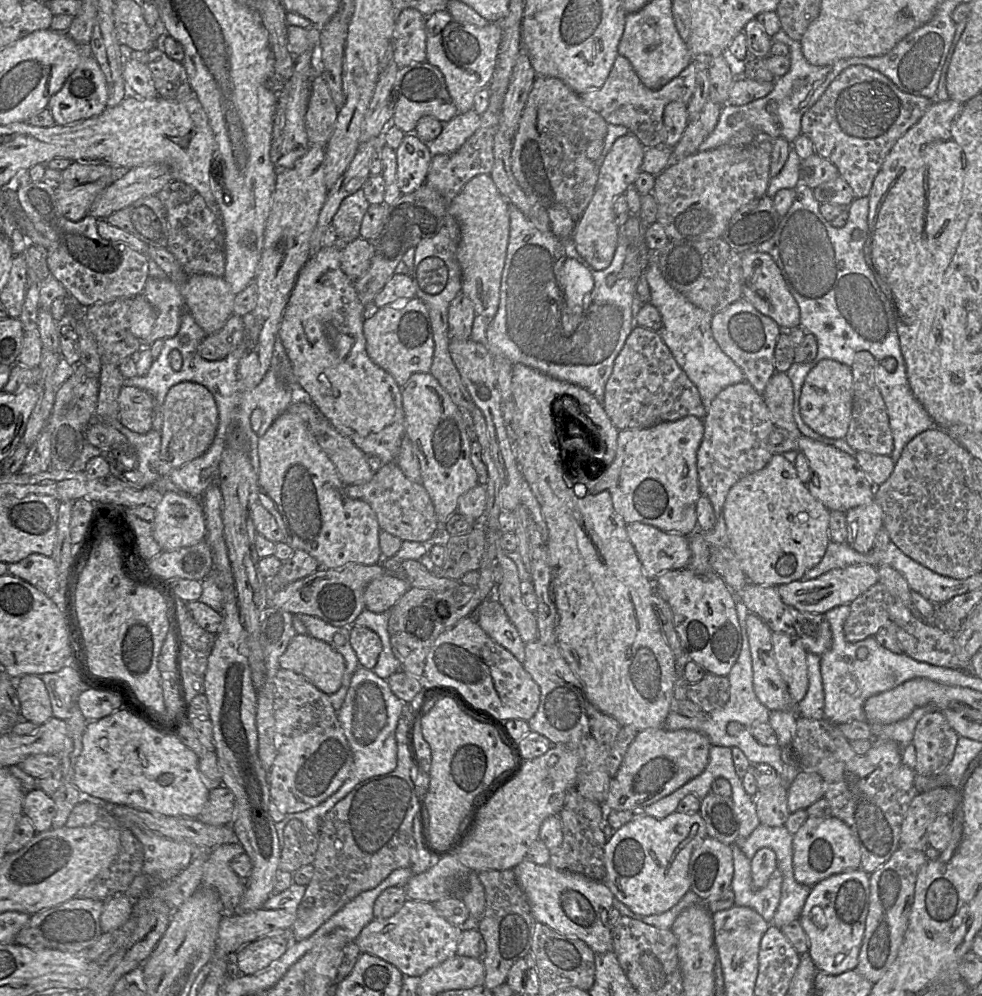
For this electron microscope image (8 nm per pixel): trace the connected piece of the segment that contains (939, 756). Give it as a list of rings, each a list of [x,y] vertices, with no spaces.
[[[939,710],[924,714],[917,722],[912,738],[916,752],[915,772],[921,775],[943,772],[953,758],[958,738]]]

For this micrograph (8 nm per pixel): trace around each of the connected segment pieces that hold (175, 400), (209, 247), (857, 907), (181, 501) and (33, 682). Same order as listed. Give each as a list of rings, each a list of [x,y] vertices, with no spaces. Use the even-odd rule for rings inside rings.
[[[196,382],[171,387],[162,405],[159,474],[169,476],[173,469],[204,454],[211,446],[218,427],[218,410],[212,393]]]
[[[174,180],[158,194],[167,211],[169,241],[167,249],[189,274],[209,274],[224,277],[224,234],[220,218],[207,206],[204,198],[190,185]]]
[[[862,869],[834,874],[813,885],[799,921],[809,941],[809,954],[820,972],[839,975],[855,969],[869,903],[869,875]]]
[[[166,491],[154,508],[153,538],[162,551],[192,546],[205,537],[205,518],[199,498]]]
[[[39,676],[20,677],[16,681],[16,690],[20,701],[21,719],[42,725],[53,717],[48,691]]]

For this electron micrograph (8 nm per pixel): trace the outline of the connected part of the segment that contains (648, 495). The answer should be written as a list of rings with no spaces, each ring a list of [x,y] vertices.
[[[688,415],[649,427],[619,430],[616,454],[596,488],[610,492],[613,508],[626,523],[642,522],[666,532],[688,536],[697,529],[696,505],[701,494],[697,472],[697,451],[704,435],[703,419]]]

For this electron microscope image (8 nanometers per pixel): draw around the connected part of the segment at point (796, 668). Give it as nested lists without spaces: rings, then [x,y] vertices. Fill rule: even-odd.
[[[772,633],[774,657],[795,705],[808,691],[807,651],[801,642],[785,633]]]

